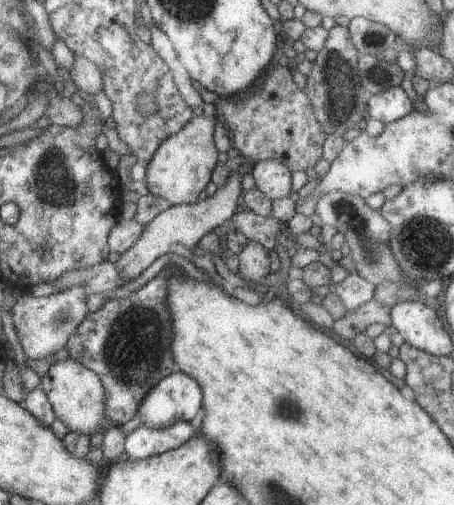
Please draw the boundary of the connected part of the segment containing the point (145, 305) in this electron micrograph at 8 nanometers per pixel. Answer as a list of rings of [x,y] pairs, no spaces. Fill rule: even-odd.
[[[177,266],[161,269],[140,289],[129,293],[127,298],[106,301],[100,310],[87,314],[87,318],[81,323],[79,330],[70,338],[67,346],[70,356],[96,373],[100,378],[100,383],[104,385],[107,393],[107,398],[104,400],[104,415],[108,417],[113,427],[121,427],[122,424],[131,420],[144,396],[148,394],[148,390],[153,388],[158,380],[178,371],[171,356],[170,314],[164,303],[166,278],[171,273],[183,274],[183,270]]]

